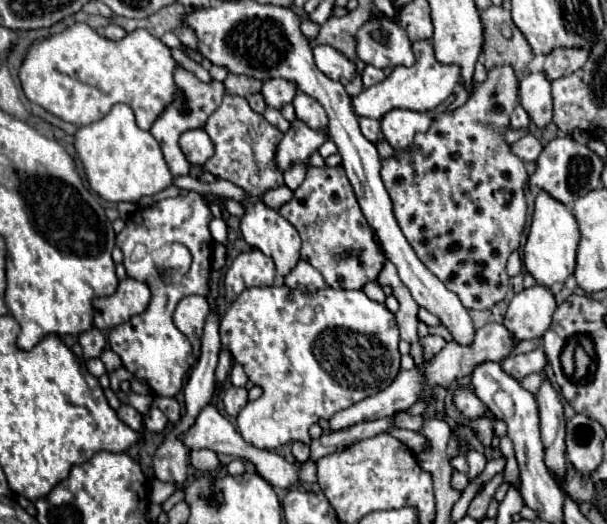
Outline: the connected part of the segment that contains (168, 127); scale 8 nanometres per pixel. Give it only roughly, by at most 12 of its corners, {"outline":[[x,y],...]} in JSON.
{"outline":[[177,65],[175,97],[153,123],[171,175],[189,175],[179,137],[205,125],[225,87]]}

